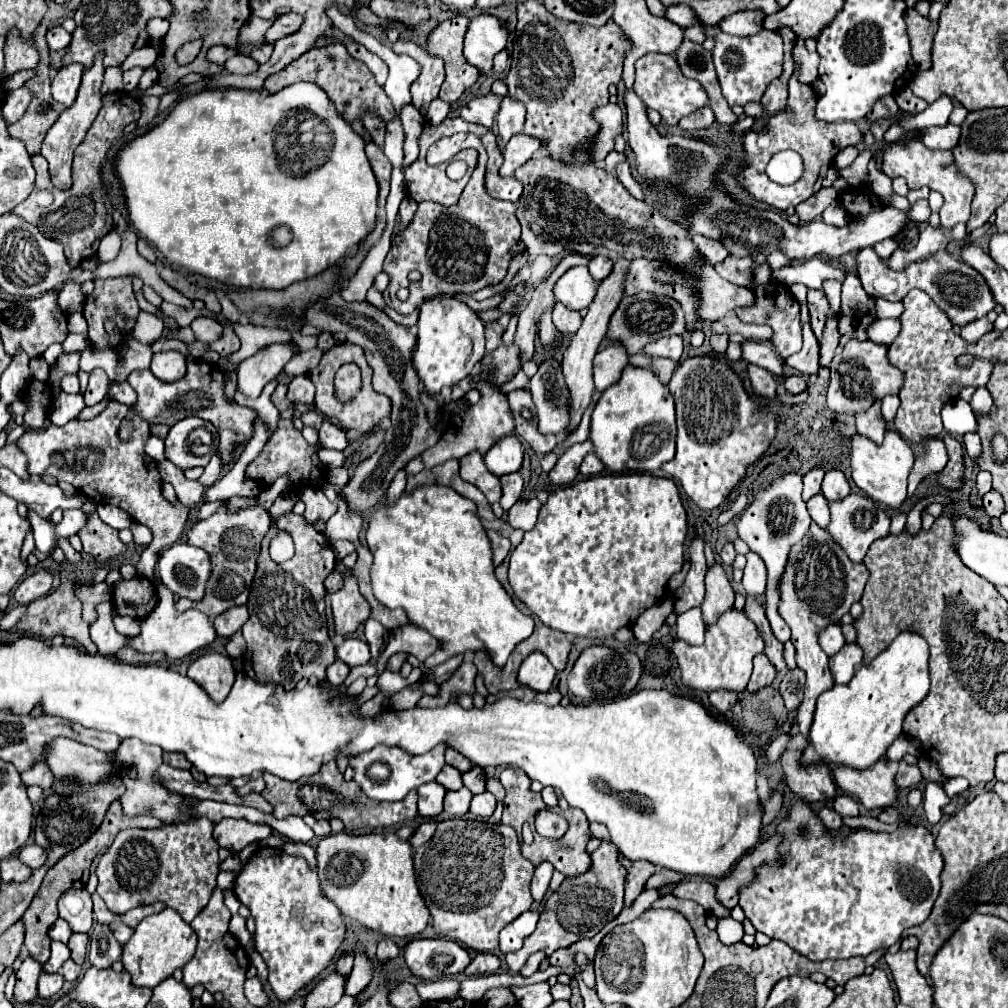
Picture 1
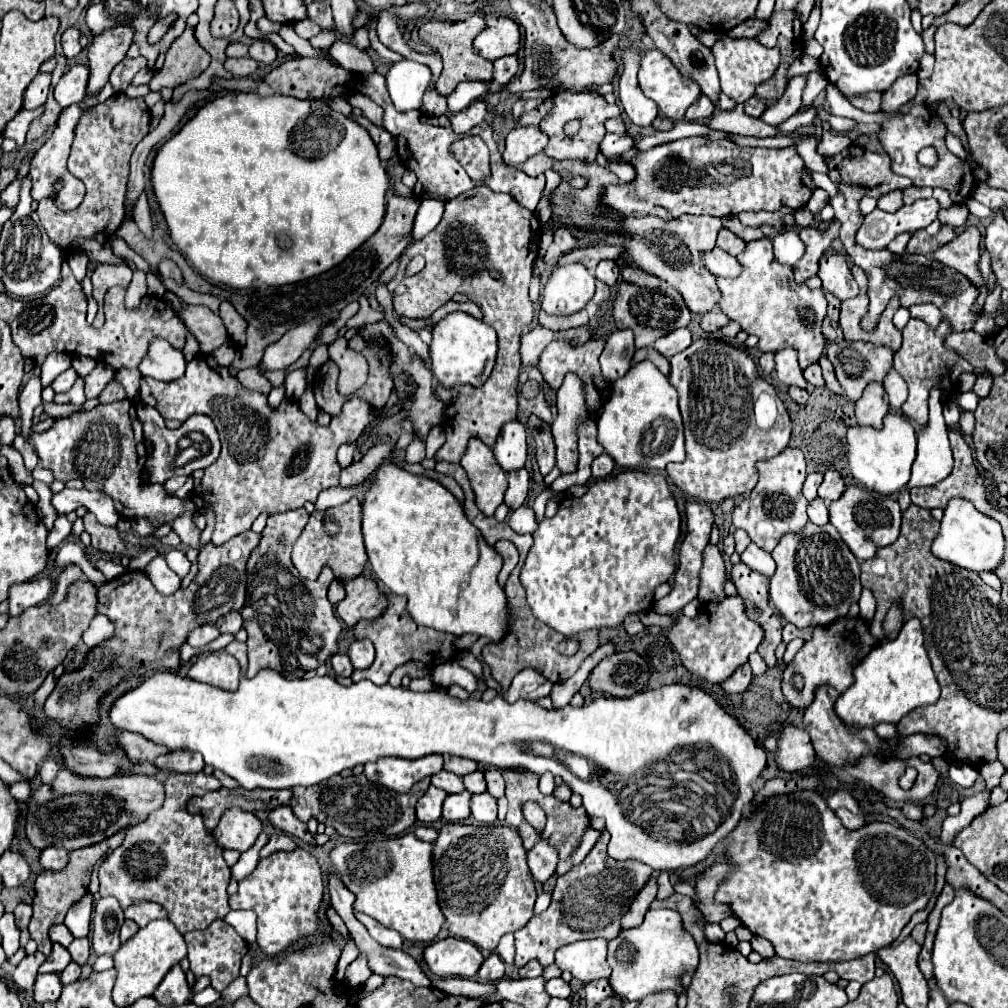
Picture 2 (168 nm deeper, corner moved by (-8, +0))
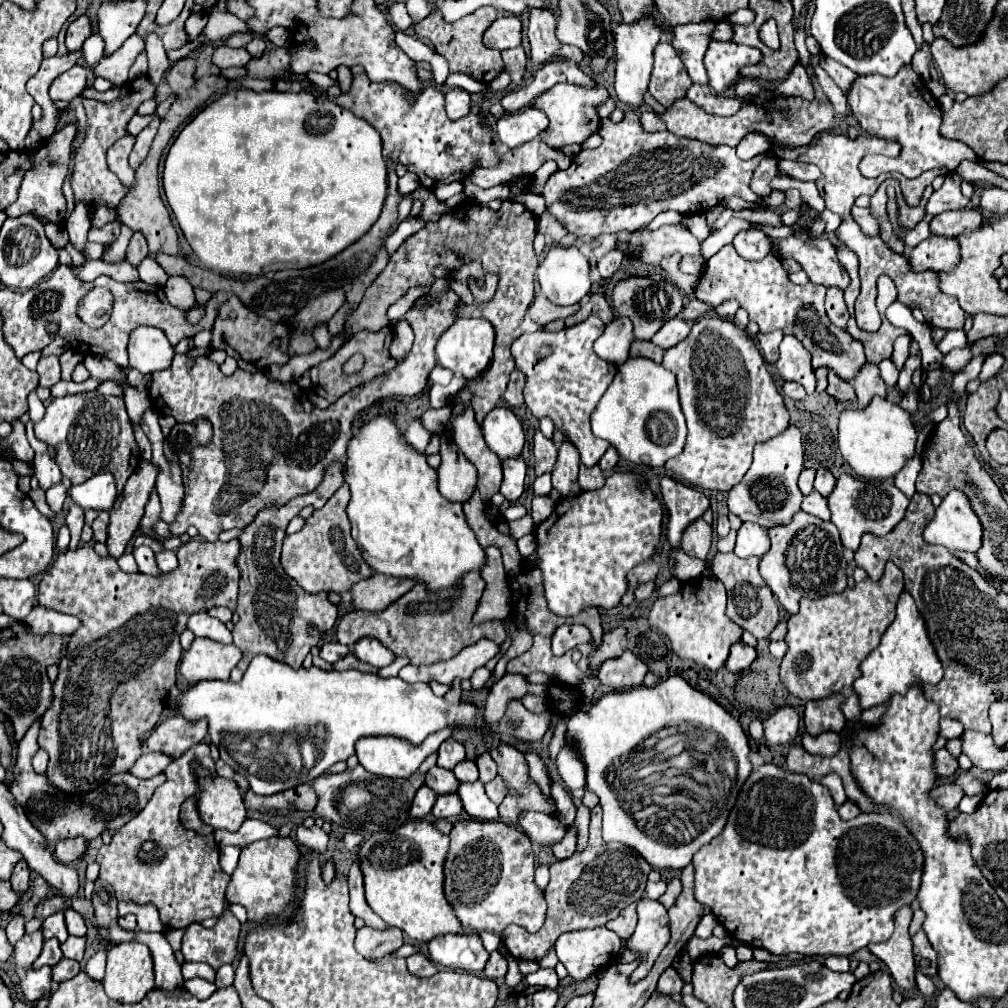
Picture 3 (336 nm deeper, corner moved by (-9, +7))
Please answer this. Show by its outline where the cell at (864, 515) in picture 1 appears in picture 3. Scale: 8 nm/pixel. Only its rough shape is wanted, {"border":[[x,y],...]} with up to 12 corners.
{"border":[[840,475],[828,495],[842,545],[890,533],[908,497],[892,479]]}

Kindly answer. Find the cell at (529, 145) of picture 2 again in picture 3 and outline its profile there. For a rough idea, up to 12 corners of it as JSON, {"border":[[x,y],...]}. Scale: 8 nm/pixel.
{"border":[[536,105],[502,115],[496,133],[510,149],[536,139],[548,117]]}

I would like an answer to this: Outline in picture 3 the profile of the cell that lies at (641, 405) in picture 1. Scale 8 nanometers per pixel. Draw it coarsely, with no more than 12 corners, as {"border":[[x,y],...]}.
{"border":[[618,367],[592,431],[622,459],[662,467],[684,449],[676,375]]}

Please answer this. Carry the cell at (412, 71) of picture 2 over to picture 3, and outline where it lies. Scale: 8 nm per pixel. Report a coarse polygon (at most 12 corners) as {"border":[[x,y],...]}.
{"border":[[451,73],[445,87],[460,87],[470,94],[479,93],[484,83],[466,74]]}

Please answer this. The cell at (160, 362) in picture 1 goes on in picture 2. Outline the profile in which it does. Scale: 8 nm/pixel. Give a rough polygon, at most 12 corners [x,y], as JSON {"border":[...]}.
{"border":[[153,340],[139,364],[143,376],[171,382],[187,360],[165,340]]}

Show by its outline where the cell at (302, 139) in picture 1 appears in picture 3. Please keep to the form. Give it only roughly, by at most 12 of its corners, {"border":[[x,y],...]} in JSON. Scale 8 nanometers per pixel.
{"border":[[230,87],[162,187],[194,255],[258,277],[374,225],[380,133]]}

